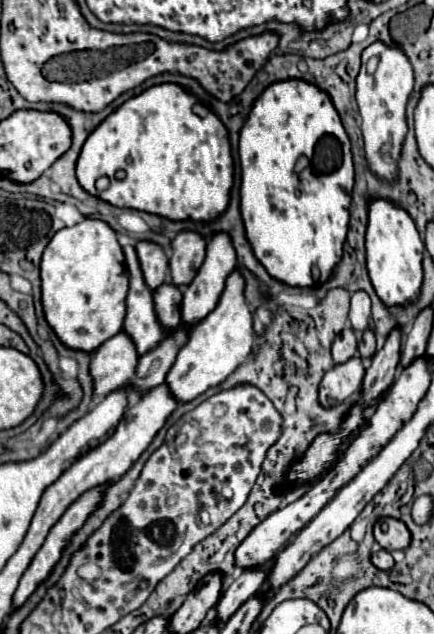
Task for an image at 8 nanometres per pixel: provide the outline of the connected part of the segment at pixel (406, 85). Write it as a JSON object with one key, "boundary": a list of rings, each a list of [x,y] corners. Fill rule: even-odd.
{"boundary":[[[376,40],[362,50],[362,66],[356,76],[356,102],[358,102],[360,116],[362,116],[360,128],[362,128],[364,144],[366,144],[364,150],[366,150],[366,158],[370,162],[372,172],[390,182],[396,180],[396,162],[386,162],[384,158],[380,158],[380,148],[382,148],[382,144],[392,144],[392,158],[400,156],[400,148],[402,148],[404,136],[408,132],[404,114],[406,114],[406,102],[412,92],[412,86],[414,86],[412,66],[402,48],[386,46],[384,42]],[[368,56],[378,58],[378,68],[372,76],[366,74],[366,66],[364,66]]]}

